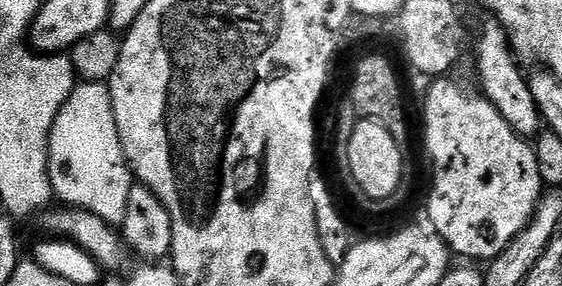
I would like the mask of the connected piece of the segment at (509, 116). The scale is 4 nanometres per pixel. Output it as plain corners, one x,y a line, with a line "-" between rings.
488,19
481,27
480,38
476,41
476,69
480,72
481,85
479,88
518,136
532,139
541,132
542,122
538,107
534,103
534,95
530,95
528,77
520,74
519,68
521,66
513,54
512,46
508,44
508,34
504,32
499,21

